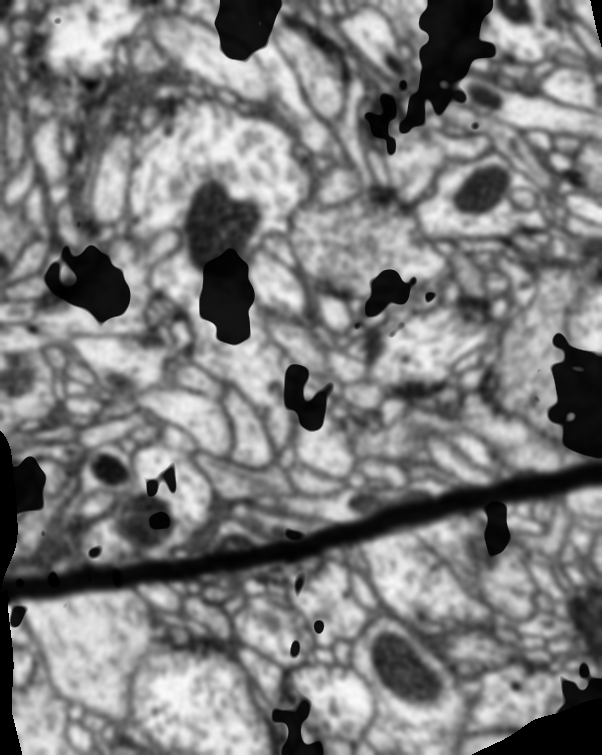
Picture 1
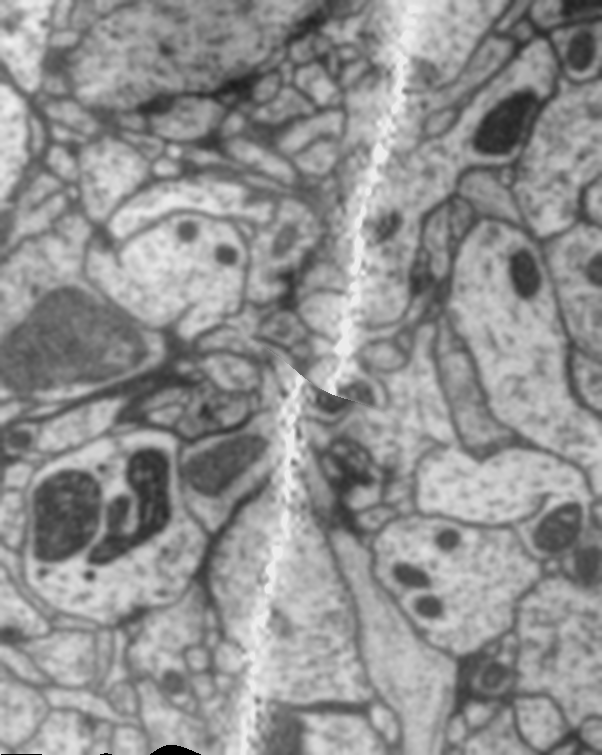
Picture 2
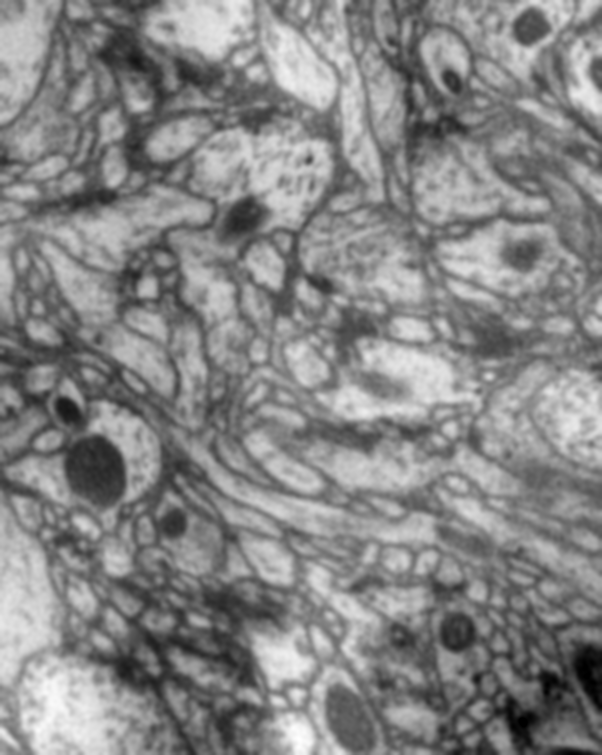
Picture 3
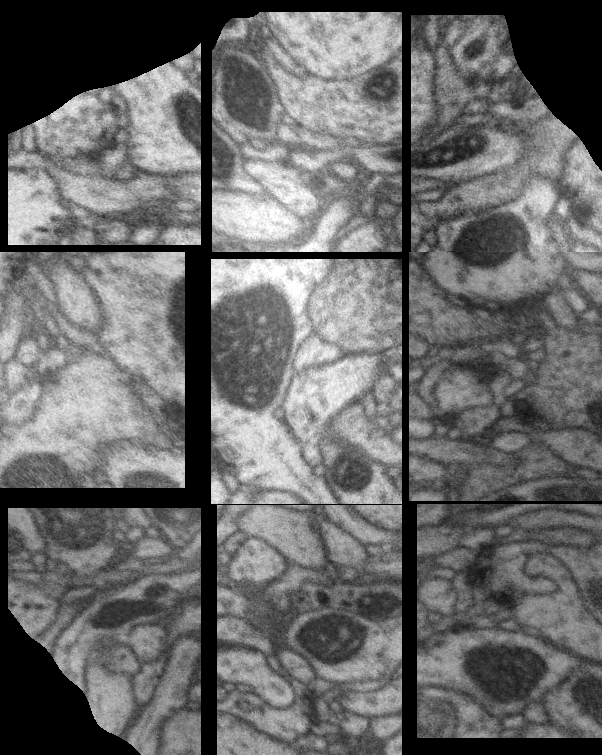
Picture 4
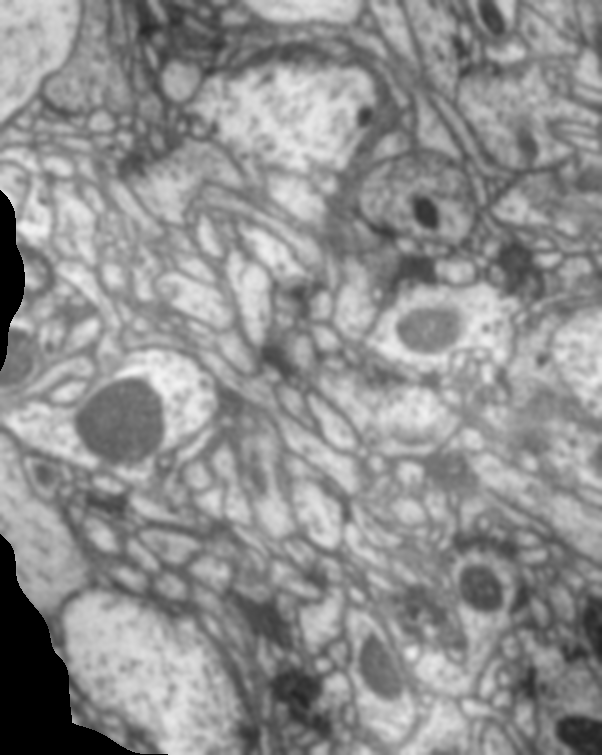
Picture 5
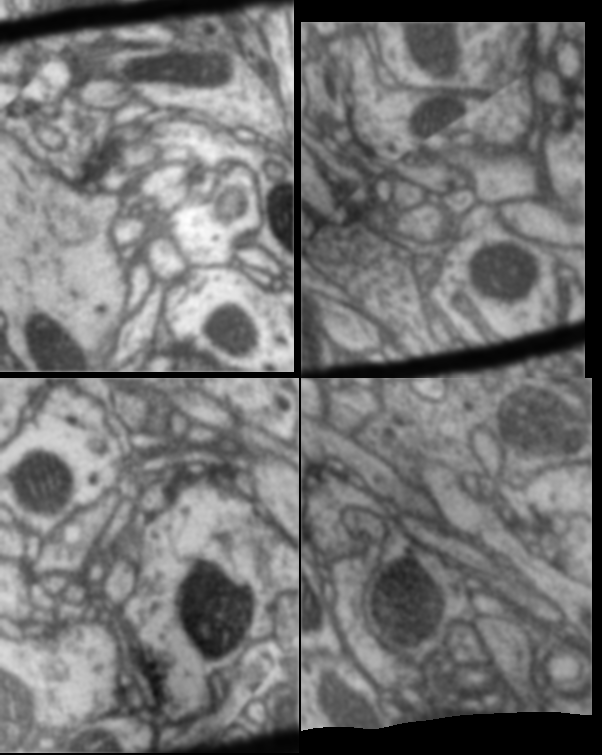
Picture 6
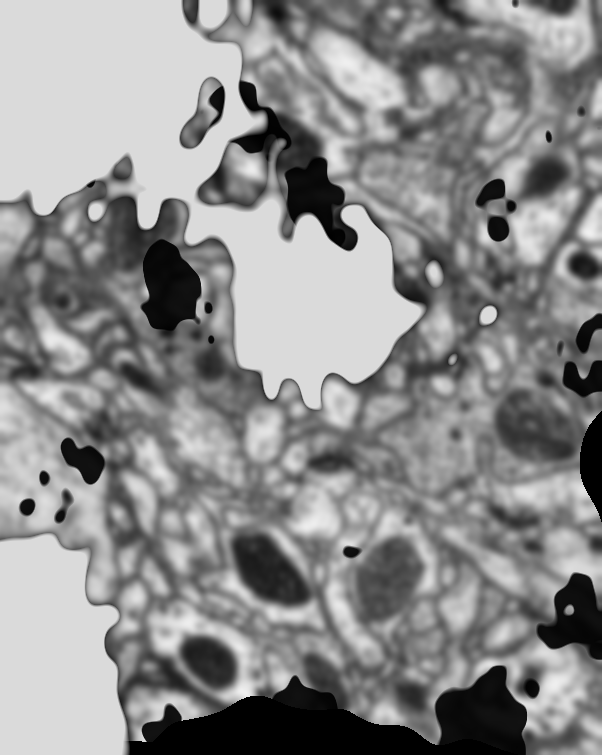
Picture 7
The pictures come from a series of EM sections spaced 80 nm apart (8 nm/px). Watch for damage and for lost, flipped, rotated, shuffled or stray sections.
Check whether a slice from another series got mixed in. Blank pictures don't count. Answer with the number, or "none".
2

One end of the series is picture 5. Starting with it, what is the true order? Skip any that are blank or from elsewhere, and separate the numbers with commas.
5, 3, 1, 4, 6, 7

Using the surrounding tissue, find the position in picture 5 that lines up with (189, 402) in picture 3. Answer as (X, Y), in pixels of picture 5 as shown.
(255, 350)

